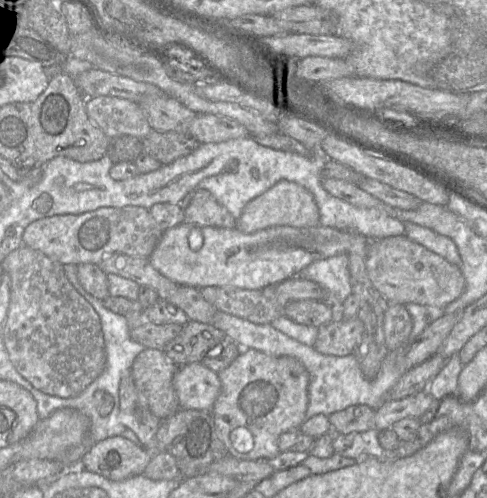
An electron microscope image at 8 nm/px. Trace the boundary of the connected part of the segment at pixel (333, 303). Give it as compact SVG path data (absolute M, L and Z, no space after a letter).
M339 254L313 262L295 277L316 282L326 291L326 304L333 311L333 320L342 320L343 304L351 294L348 254Z

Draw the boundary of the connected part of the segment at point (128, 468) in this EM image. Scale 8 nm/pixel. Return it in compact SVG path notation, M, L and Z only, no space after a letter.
M123 435L94 444L82 457L80 467L112 481L123 481L144 473L151 455Z

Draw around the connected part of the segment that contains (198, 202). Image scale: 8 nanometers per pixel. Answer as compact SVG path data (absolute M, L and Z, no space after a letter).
M200 189L184 209L183 223L228 229L235 228L236 219L209 191Z

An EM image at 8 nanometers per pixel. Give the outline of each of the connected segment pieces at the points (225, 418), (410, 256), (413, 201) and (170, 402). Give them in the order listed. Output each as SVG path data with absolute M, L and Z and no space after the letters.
M242 349L238 357L226 369L217 374L221 382L221 391L211 409L211 412L217 435L225 444L228 454L241 460L269 460L278 456L281 453L278 447L278 438L280 435L289 431L298 430L306 420L306 411L309 403L308 389L310 376L305 366L293 357L274 357L255 349Z
M405 235L371 240L365 266L374 287L393 304L416 303L444 308L459 298L465 289L465 278L459 266L411 241Z
M362 177L358 186L385 204L401 210L413 210L422 203L414 195L395 189L372 178Z
M145 348L130 368L137 390L160 420L171 417L181 409L173 386L178 367L162 350Z

